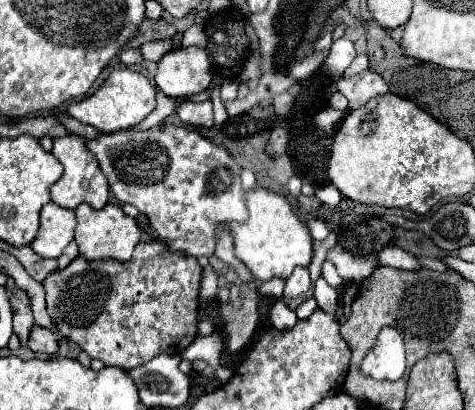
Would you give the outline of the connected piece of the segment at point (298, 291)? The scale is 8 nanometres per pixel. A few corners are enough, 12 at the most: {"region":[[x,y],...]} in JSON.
{"region":[[305,267],[285,279],[285,297],[301,297],[309,291],[311,279]]}

